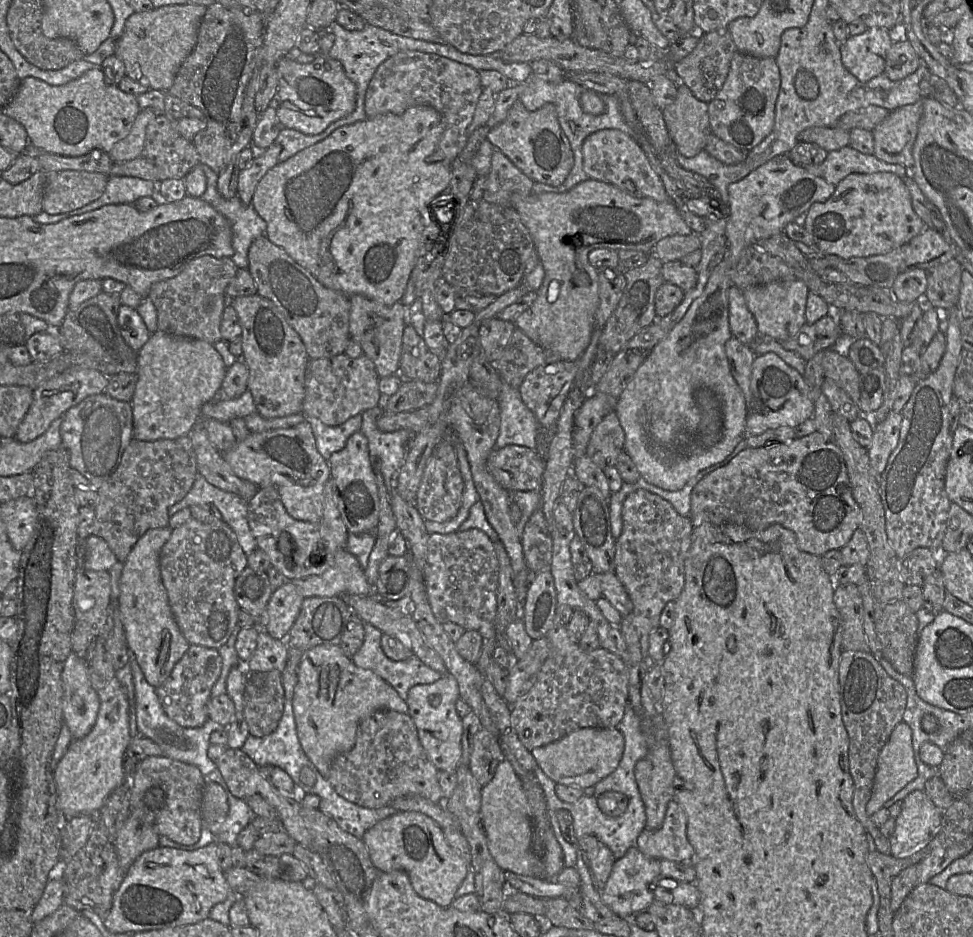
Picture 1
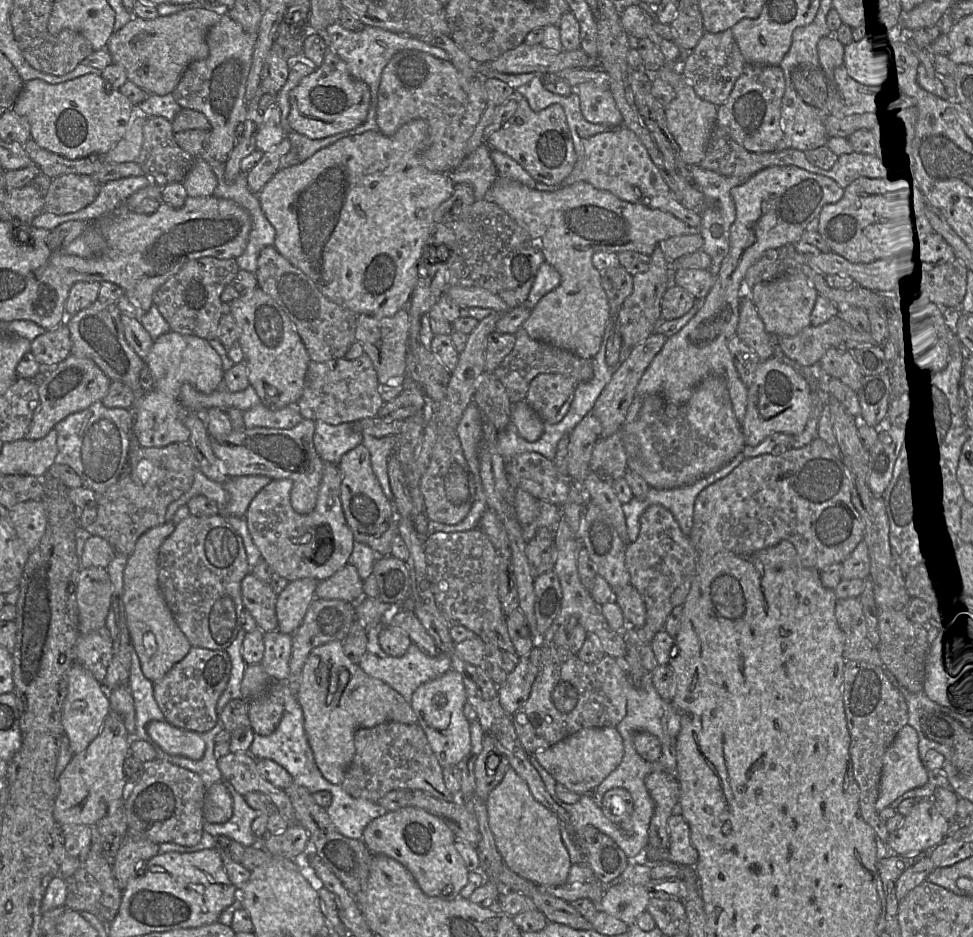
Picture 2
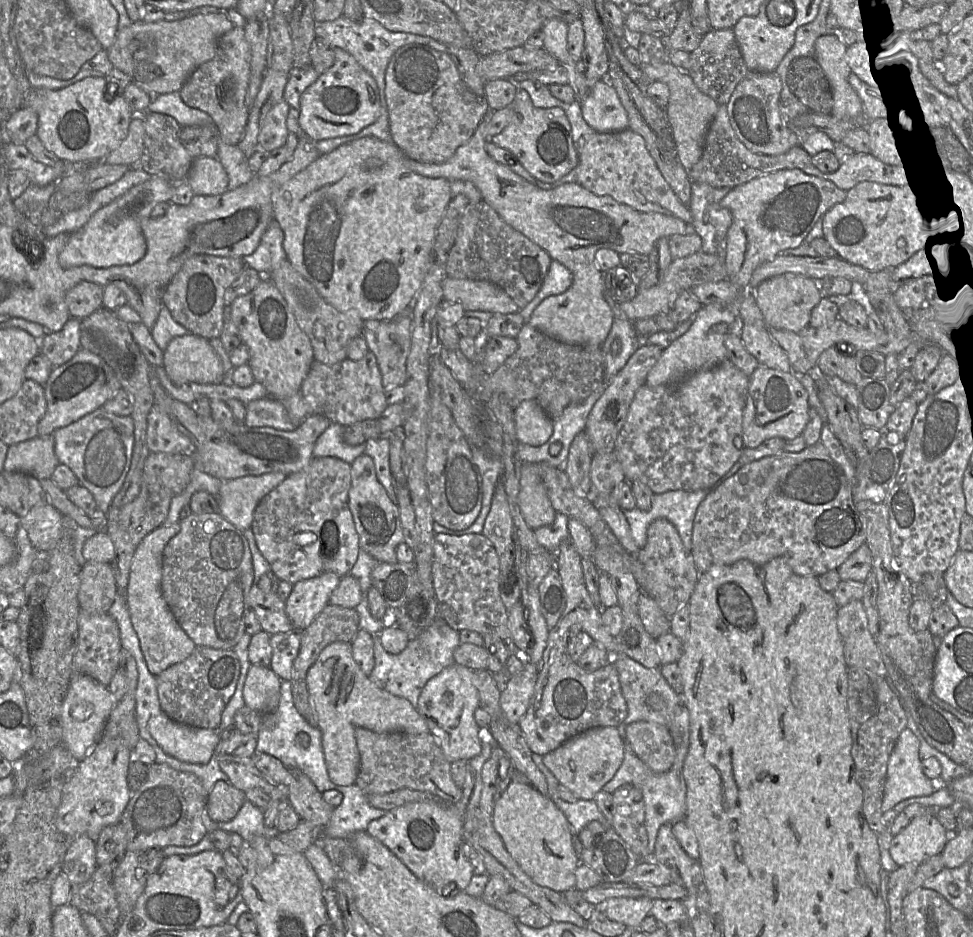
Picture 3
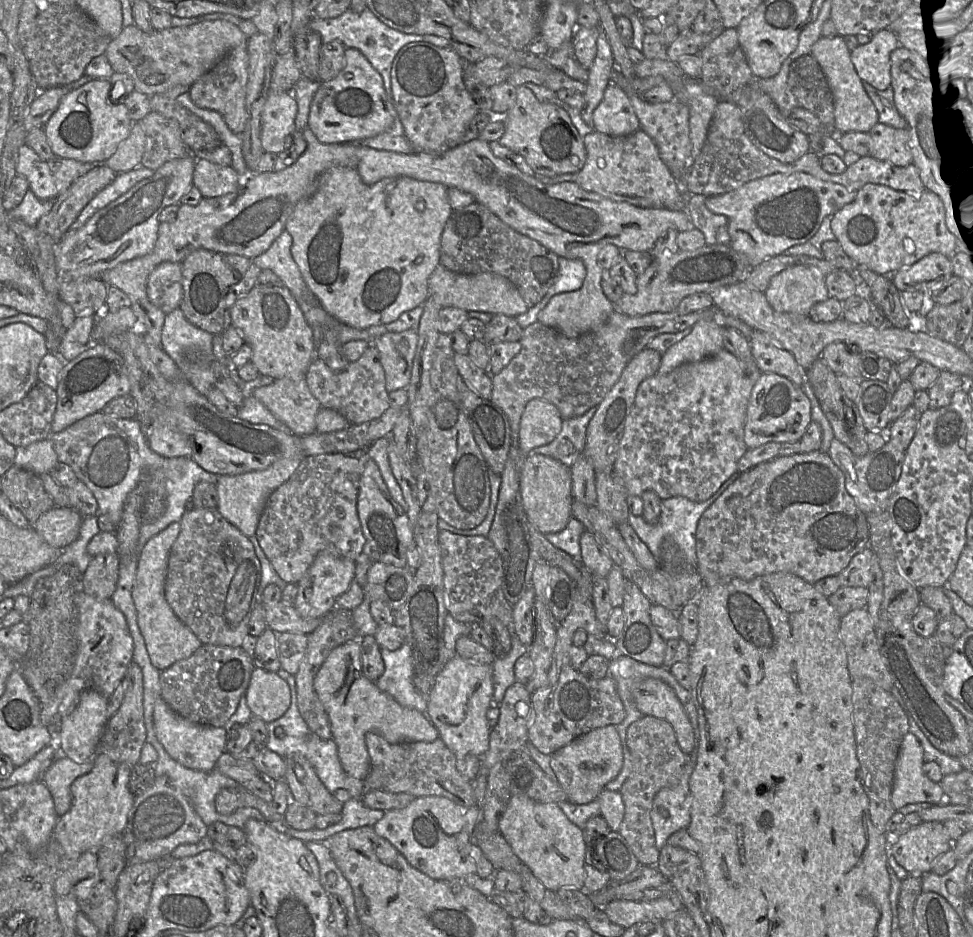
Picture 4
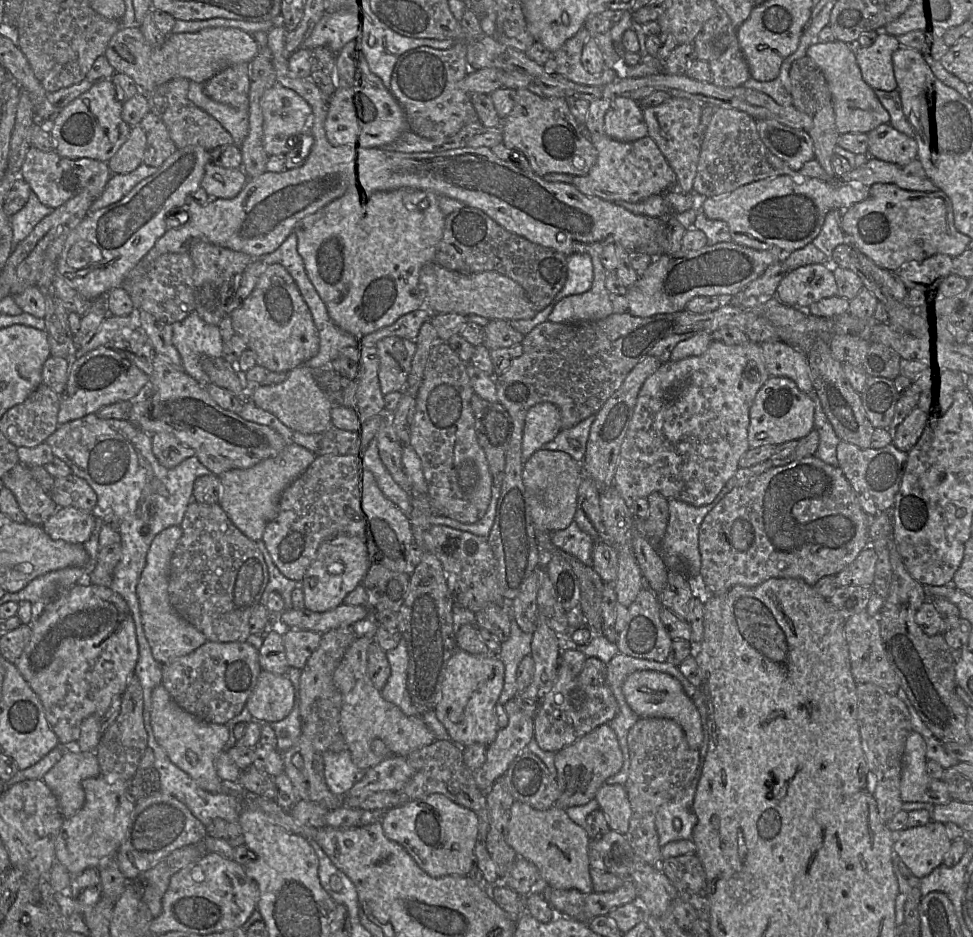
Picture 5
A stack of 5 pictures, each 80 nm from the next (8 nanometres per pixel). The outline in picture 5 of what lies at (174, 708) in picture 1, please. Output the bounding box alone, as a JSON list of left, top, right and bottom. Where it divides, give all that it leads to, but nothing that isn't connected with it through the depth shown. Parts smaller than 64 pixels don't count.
[161,642,262,724]

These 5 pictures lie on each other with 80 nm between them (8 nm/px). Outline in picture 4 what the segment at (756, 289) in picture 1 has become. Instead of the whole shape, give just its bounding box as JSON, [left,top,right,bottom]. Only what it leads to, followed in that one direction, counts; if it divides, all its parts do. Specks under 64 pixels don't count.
[764,265,829,316]

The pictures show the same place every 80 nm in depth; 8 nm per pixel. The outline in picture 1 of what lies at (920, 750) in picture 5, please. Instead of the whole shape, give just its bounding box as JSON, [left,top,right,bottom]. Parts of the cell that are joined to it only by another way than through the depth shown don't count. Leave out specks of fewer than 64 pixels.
[866,721,918,816]

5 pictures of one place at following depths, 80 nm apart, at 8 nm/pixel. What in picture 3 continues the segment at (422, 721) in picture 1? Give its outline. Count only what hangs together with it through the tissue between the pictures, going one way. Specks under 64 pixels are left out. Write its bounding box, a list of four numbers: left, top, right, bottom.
[417,663,481,763]

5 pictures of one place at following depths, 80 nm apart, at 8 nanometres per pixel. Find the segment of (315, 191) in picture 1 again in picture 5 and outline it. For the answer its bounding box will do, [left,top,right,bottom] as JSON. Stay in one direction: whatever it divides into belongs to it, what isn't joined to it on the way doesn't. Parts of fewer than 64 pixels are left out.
[295,186,446,340]

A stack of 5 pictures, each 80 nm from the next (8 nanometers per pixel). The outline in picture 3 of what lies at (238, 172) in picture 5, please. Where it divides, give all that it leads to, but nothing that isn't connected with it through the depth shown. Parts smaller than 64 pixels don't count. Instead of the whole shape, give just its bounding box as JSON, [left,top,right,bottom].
[185,158,228,196]

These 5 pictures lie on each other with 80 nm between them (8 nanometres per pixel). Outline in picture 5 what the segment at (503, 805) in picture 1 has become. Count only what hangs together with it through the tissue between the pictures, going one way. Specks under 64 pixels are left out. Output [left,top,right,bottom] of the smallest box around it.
[507,801,593,895]

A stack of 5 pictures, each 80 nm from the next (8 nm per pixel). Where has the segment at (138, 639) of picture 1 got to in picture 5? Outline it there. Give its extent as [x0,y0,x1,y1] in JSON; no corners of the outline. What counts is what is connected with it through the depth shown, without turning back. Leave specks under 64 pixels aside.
[136,526,208,665]

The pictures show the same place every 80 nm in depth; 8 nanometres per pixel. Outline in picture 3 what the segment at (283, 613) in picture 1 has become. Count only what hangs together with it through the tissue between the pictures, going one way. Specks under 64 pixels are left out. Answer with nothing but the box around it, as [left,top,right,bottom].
[285,572,340,631]

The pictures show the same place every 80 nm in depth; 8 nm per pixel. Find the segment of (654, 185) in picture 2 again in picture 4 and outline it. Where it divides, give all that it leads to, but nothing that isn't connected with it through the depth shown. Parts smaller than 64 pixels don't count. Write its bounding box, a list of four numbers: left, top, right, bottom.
[575,129,686,210]

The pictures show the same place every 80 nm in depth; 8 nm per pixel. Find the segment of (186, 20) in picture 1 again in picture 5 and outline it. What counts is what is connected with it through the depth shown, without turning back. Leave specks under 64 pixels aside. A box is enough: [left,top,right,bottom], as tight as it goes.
[105,25,260,92]

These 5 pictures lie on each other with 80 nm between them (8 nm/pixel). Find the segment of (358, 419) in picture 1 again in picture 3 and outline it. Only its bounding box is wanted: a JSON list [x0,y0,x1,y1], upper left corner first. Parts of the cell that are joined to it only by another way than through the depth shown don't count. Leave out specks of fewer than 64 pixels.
[314,423,365,464]

